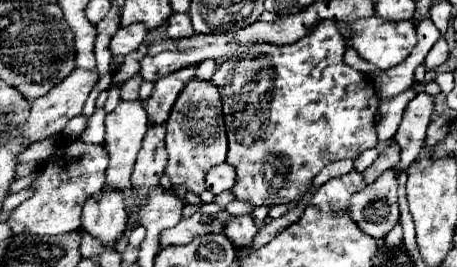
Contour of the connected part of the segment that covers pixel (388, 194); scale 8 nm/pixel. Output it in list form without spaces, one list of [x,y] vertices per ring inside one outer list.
[[[388,169],[350,199],[350,215],[354,223],[374,239],[384,239],[400,217],[396,189],[396,173],[394,169]]]

